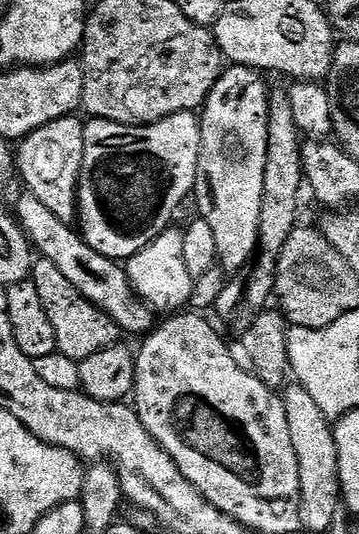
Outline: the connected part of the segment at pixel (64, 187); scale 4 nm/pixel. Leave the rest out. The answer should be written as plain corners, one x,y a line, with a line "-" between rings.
78,116
62,117
53,123
45,123
37,131
33,131
29,136
24,137
17,145
17,177
23,180
26,192
32,193
57,219
71,223
77,217
77,194
79,191
79,172
81,171
81,159
85,155
85,139
83,138
82,120
78,121

